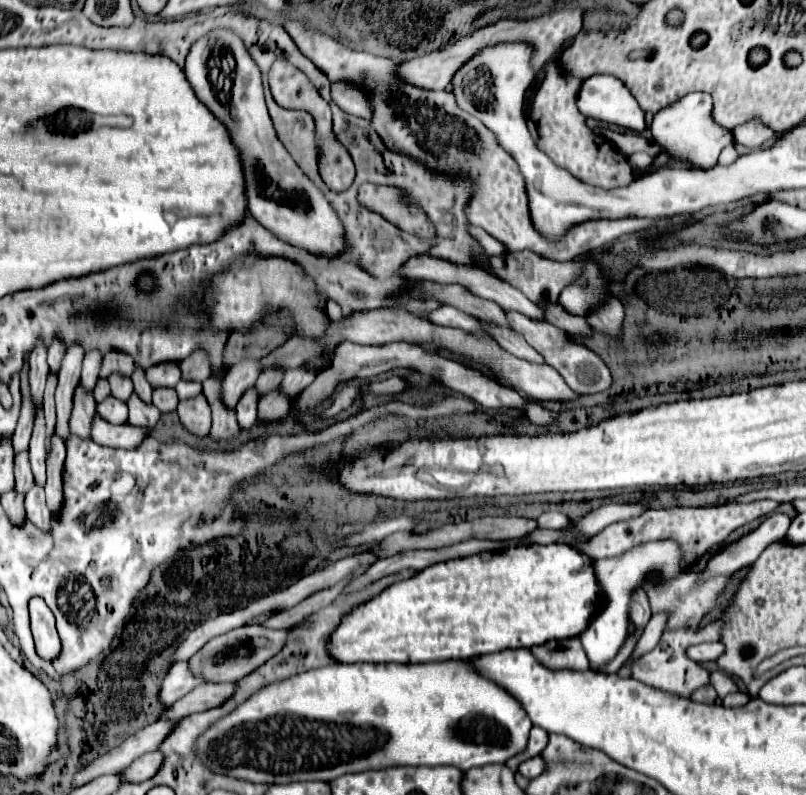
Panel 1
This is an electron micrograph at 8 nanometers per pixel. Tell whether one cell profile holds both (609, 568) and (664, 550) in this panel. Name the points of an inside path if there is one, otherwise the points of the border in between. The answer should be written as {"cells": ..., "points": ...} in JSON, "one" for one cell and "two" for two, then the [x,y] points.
{"cells":"one","points":[[618,564]]}

